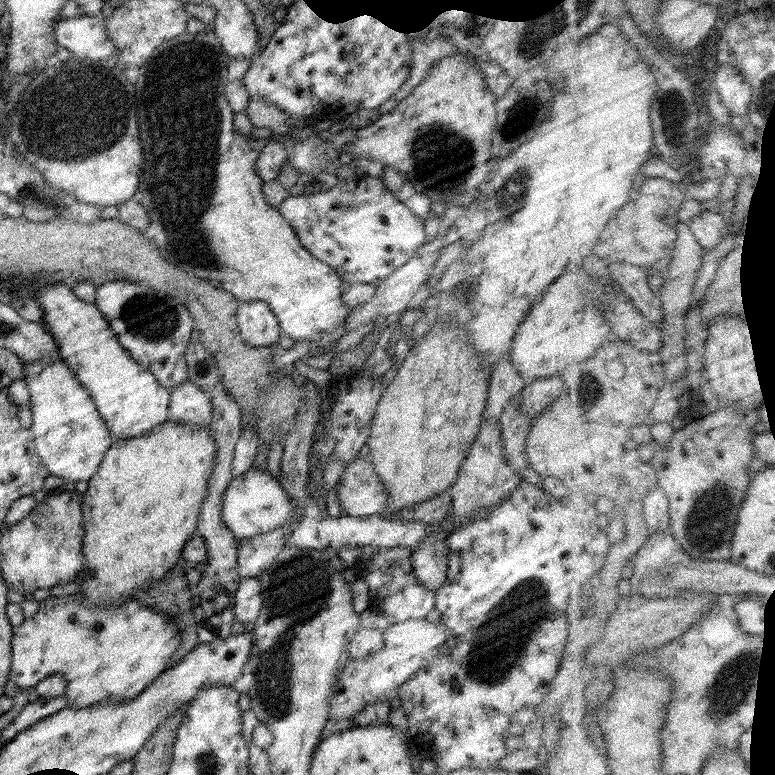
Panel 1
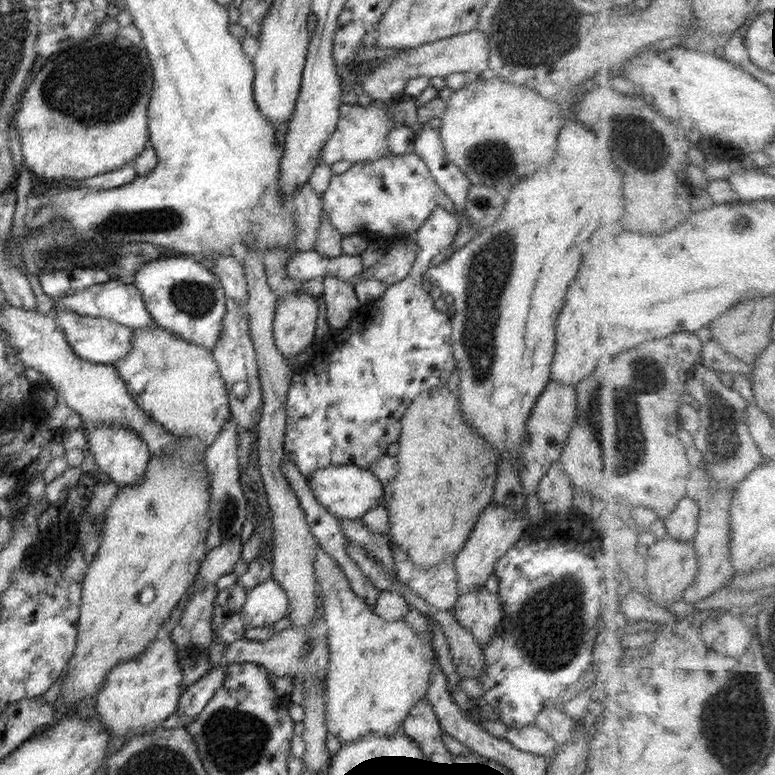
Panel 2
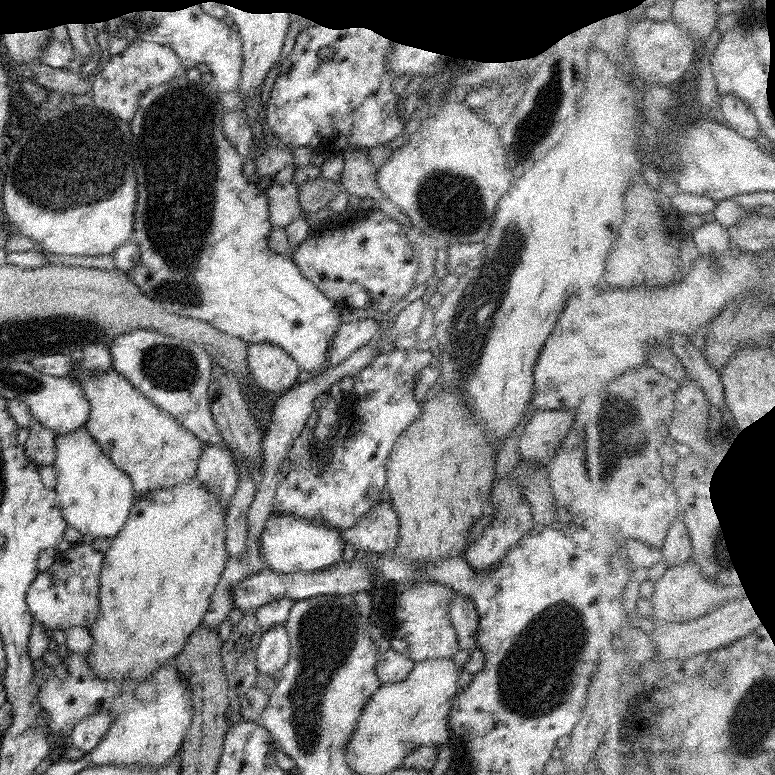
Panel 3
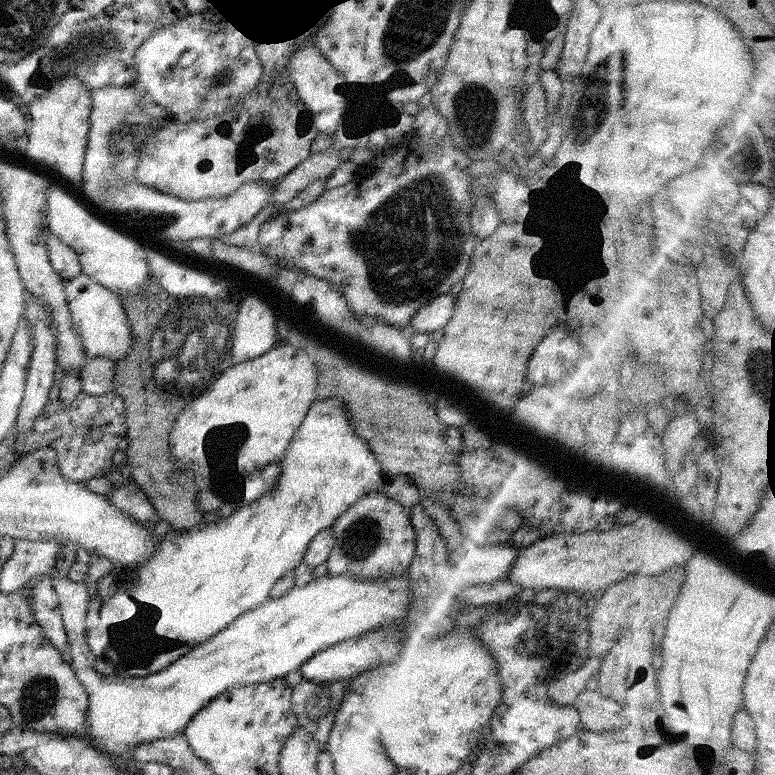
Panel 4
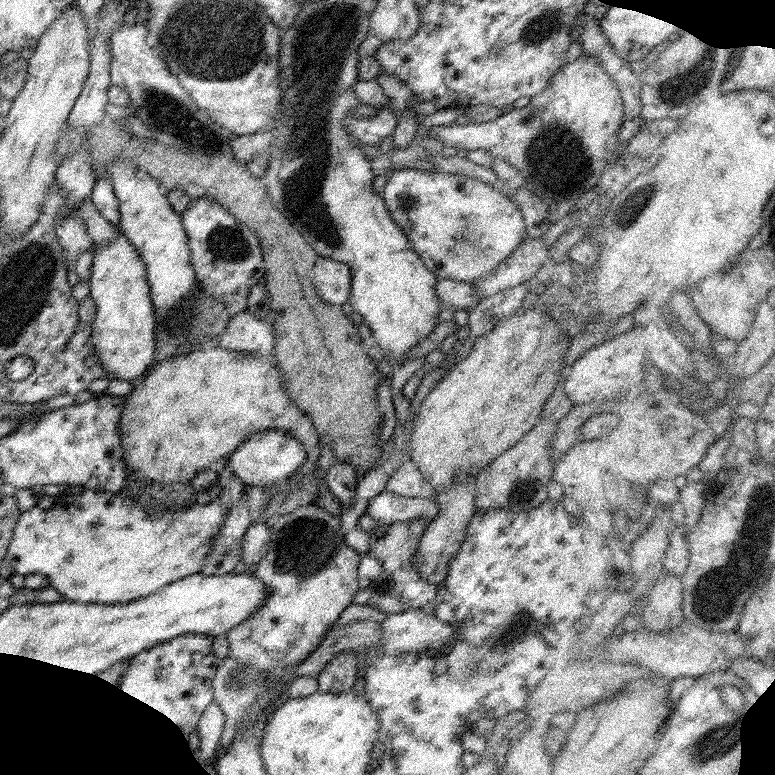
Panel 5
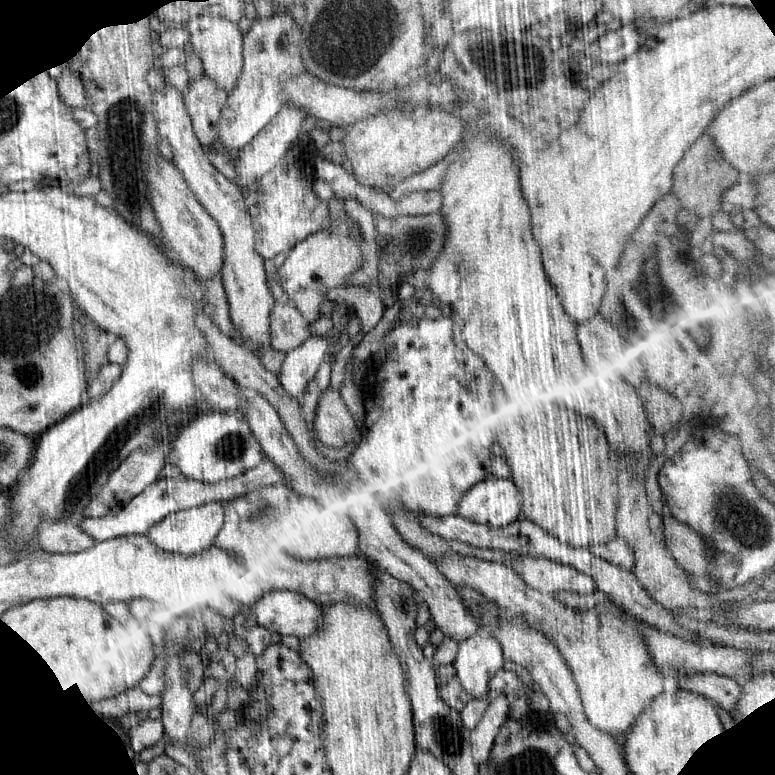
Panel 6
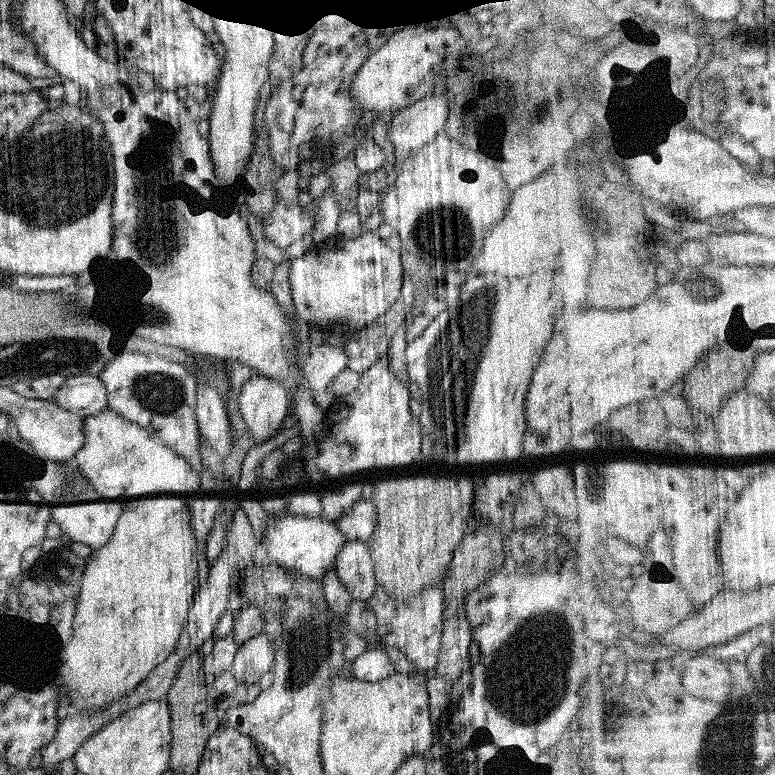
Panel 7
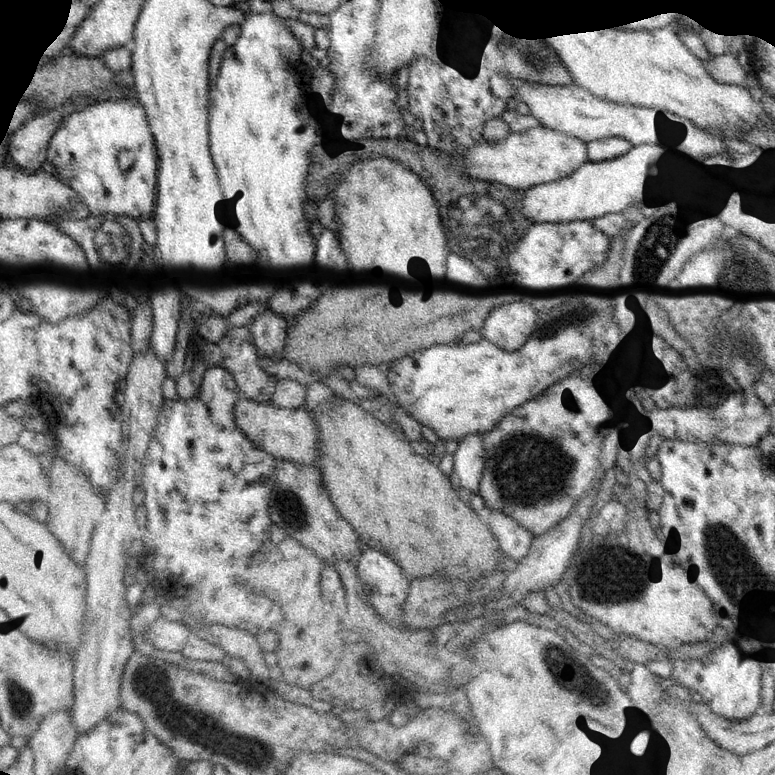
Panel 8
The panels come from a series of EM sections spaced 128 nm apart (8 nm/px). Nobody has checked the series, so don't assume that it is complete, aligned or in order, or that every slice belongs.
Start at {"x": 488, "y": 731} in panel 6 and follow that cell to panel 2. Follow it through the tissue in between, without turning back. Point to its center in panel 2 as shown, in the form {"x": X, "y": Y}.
{"x": 195, "y": 697}

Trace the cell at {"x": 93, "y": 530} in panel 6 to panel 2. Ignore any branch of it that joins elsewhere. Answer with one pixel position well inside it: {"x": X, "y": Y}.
{"x": 114, "y": 300}

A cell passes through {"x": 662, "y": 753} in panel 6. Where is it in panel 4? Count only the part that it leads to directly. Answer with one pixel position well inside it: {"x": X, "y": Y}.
{"x": 432, "y": 719}

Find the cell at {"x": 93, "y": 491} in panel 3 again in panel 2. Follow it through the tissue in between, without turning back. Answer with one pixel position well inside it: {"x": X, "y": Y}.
{"x": 120, "y": 452}

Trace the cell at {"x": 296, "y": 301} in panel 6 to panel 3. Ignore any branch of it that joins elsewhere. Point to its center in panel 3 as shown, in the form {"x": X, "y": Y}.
{"x": 365, "y": 262}

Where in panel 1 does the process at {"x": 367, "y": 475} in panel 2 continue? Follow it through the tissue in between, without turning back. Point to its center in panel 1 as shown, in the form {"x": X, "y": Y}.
{"x": 254, "y": 502}

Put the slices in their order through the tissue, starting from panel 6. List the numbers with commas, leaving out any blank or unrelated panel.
6, 2, 7, 3, 1, 5, 8, 4

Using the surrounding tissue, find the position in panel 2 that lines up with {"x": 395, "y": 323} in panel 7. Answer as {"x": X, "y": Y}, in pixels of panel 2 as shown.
{"x": 432, "y": 236}

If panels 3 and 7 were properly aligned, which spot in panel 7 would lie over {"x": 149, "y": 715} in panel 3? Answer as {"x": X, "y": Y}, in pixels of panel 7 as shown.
{"x": 134, "y": 714}

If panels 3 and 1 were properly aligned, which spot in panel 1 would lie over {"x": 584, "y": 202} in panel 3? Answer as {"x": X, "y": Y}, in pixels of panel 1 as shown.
{"x": 579, "y": 182}

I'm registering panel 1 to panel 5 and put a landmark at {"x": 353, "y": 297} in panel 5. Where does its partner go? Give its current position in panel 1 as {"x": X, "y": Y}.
{"x": 280, "y": 327}

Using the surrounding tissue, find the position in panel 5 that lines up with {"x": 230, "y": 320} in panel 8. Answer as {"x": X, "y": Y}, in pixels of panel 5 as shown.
{"x": 369, "y": 549}

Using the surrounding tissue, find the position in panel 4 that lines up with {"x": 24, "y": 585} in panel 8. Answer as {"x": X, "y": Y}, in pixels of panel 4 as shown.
{"x": 729, "y": 626}

